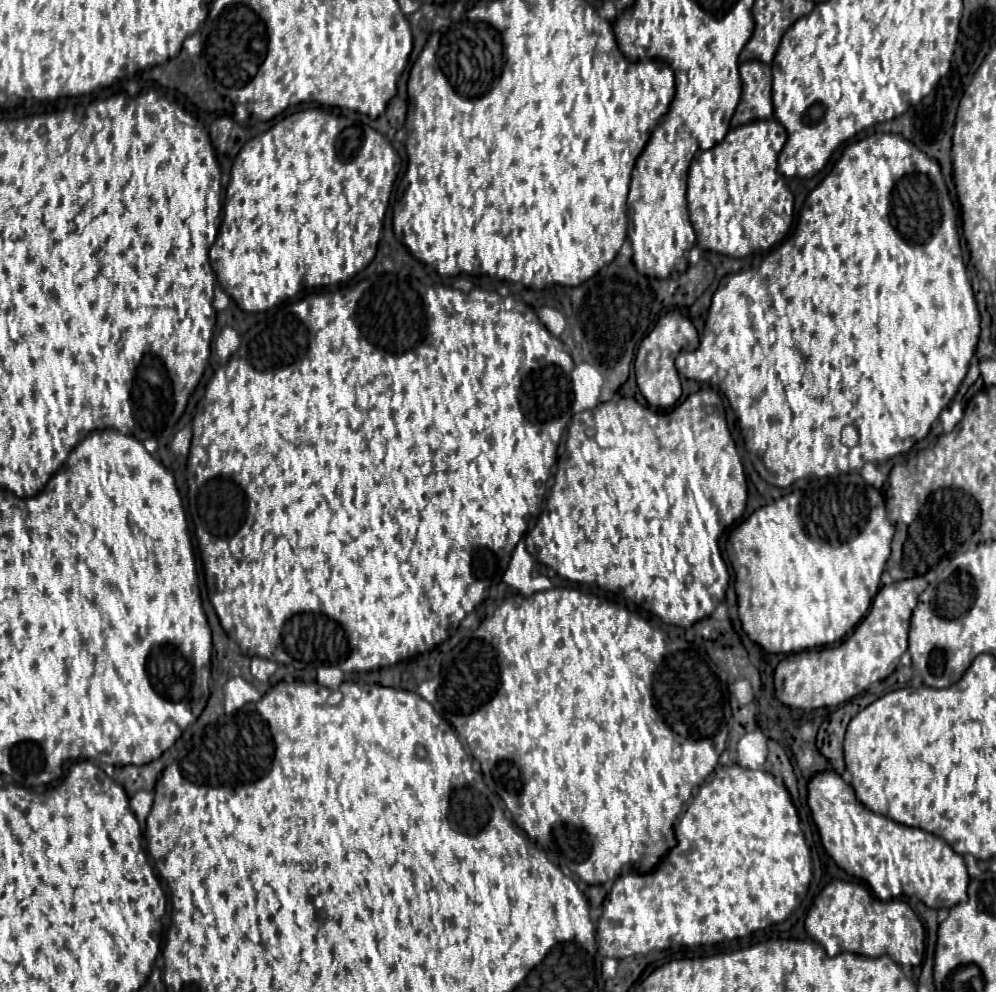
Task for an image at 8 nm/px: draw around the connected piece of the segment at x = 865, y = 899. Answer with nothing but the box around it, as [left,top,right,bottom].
[805,881,925,967]

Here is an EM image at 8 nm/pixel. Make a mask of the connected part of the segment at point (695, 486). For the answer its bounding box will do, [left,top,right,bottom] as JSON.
[525,389,747,629]

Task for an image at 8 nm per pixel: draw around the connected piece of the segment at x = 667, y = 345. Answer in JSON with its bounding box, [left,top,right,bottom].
[635,311,699,409]

